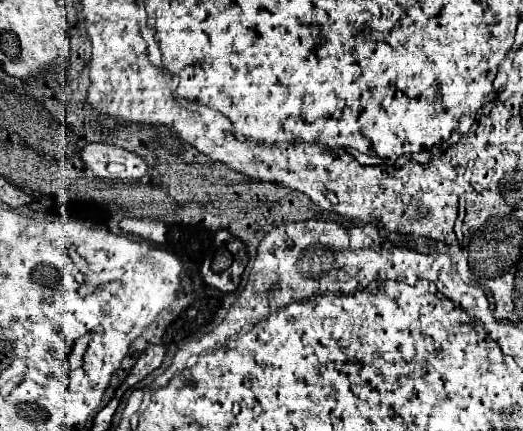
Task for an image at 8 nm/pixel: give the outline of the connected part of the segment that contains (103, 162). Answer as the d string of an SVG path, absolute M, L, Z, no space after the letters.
M87 143L81 149L81 161L99 177L139 179L147 171L141 157L107 143Z

